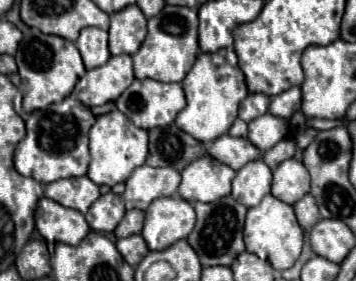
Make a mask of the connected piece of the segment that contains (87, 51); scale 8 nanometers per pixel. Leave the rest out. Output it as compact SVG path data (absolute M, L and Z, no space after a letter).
M83 28L75 44L83 56L83 64L87 70L105 64L111 56L107 50L107 32L101 28Z

